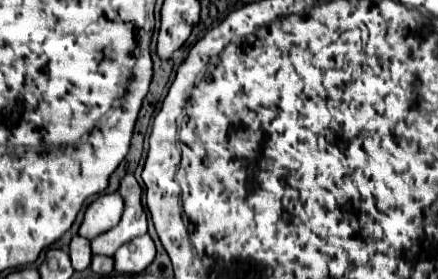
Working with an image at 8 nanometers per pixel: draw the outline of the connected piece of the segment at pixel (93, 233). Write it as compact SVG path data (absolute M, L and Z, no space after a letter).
M105 193L97 197L85 211L79 235L85 239L95 239L97 235L113 229L123 213L123 199L119 193Z

